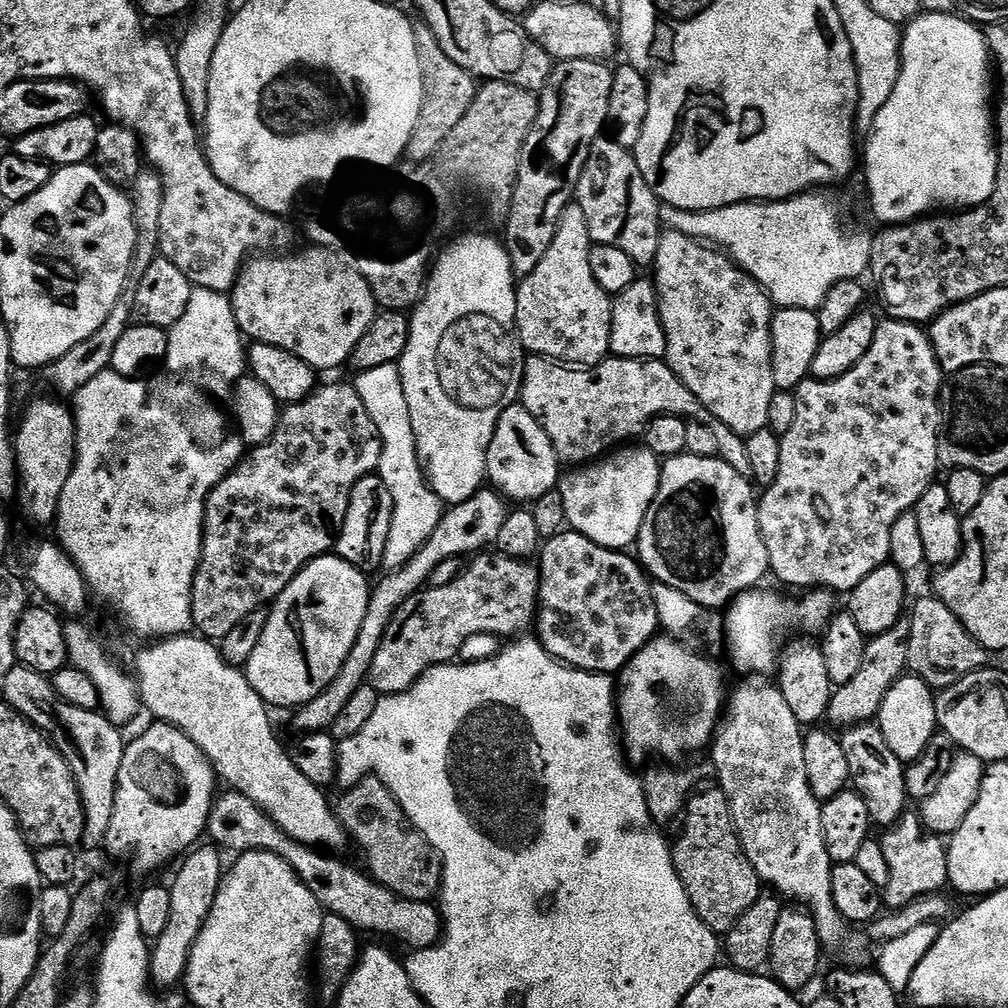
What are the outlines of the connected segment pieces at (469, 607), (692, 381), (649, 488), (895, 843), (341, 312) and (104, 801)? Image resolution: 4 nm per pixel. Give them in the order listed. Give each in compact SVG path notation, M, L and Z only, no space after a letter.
M480 554L471 561L472 564L461 571L458 578L454 578L454 582L450 582L450 586L438 586L437 588L425 587L423 590L413 594L410 599L396 611L394 618L388 629L386 630L386 638L382 638L382 646L378 646L378 654L374 654L374 666L370 666L370 674L368 675L368 683L374 686L374 690L379 692L381 696L393 696L399 692L410 690L410 686L414 686L414 682L418 682L418 678L422 678L422 674L426 674L438 664L451 664L457 659L456 656L475 636L512 636L508 638L516 638L533 627L536 619L536 610L540 602L540 570L535 563L527 560L515 560L509 556L501 556L499 554Z
M665 231L661 235L654 271L656 271L654 283L660 297L660 321L664 324L664 333L666 334L664 356L668 365L674 370L674 374L678 374L678 378L682 378L682 382L686 382L686 386L690 386L690 390L694 390L698 402L702 402L702 406L706 406L706 410L710 410L713 420L726 422L726 426L730 426L730 430L734 430L739 436L747 438L750 434L768 427L770 398L774 398L774 394L778 391L774 382L774 366L772 365L772 317L774 315L774 305L768 296L768 291L750 274L743 272L723 251L717 250L707 243L690 238L686 234L678 234L677 232Z
M624 446L603 458L589 462L583 466L576 466L572 472L563 477L558 485L558 491L562 494L562 502L566 502L566 518L571 531L580 532L586 538L590 538L598 546L628 550L639 541L642 522L650 510L650 506L656 497L656 491L660 485L660 469L662 461L659 456L653 454L643 446Z
M905 814L896 825L887 829L886 836L888 841L884 840L882 845L890 870L890 880L889 884L882 889L882 900L889 909L902 908L923 896L939 893L943 889L940 887L948 884L948 849L945 841L935 832L929 832L920 821L919 815Z
M323 250L308 251L312 252L300 252L297 256L292 256L293 254L260 254L249 259L240 269L240 277L236 280L236 285L232 287L230 299L240 331L249 341L269 344L270 346L282 346L282 350L290 350L290 354L298 354L298 358L302 358L302 362L306 362L311 368L324 373L330 371L331 368L340 368L343 364L345 367L351 361L354 350L362 342L364 335L372 329L372 323L378 314L378 305L372 293L372 287L366 282L366 278L362 278L362 274L358 274L354 269L349 268L343 259Z
M16 664L6 674L6 686L2 690L3 703L9 704L23 720L44 733L74 774L74 782L80 791L84 807L83 847L104 848L106 830L110 830L110 818L114 818L114 798L118 790L118 770L122 770L122 754L126 747L117 725L99 711L79 709L64 701L56 692L49 677L38 674L26 666Z

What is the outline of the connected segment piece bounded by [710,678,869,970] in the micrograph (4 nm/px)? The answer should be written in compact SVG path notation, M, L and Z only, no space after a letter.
M764 678L743 680L746 681L733 694L731 691L726 704L726 719L721 723L710 745L710 764L714 769L715 779L716 776L720 779L718 788L728 799L732 825L740 839L742 850L746 858L750 858L750 864L767 887L769 884L770 887L777 888L772 890L779 893L785 901L811 914L818 930L821 949L825 953L833 952L840 959L839 963L849 970L863 968L869 963L868 948L864 945L865 937L860 937L856 933L859 931L854 930L853 925L846 918L842 918L842 914L838 914L838 906L834 906L834 894L830 890L834 865L826 850L826 838L822 834L822 804L814 798L810 790L810 778L806 778L805 733L775 683L767 684L764 681L767 679Z

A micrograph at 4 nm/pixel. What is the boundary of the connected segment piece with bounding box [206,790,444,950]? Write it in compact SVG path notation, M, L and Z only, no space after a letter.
M231 790L225 791L225 793L225 796L223 793L212 805L212 813L208 819L206 832L209 837L212 835L211 843L213 845L224 850L229 848L232 854L246 852L278 854L278 858L285 860L295 870L300 881L306 886L306 890L310 890L310 894L314 894L314 898L318 898L320 907L324 909L325 913L350 922L350 926L356 929L357 933L377 932L380 936L389 936L390 939L405 944L408 950L432 948L440 941L444 934L444 922L440 918L435 903L426 900L407 900L394 894L386 886L373 880L367 871L361 870L359 867L356 869L352 864L343 864L342 861L335 860L332 857L335 855L329 854L327 851L308 848L306 845L298 843L294 838L290 838L258 805L250 802L250 798L246 798L242 793Z

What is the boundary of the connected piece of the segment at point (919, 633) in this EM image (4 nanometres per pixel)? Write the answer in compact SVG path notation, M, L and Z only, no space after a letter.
M935 595L924 596L910 608L910 654L908 672L922 678L934 690L954 686L966 674L976 672L989 663L990 653L954 618L954 614Z

